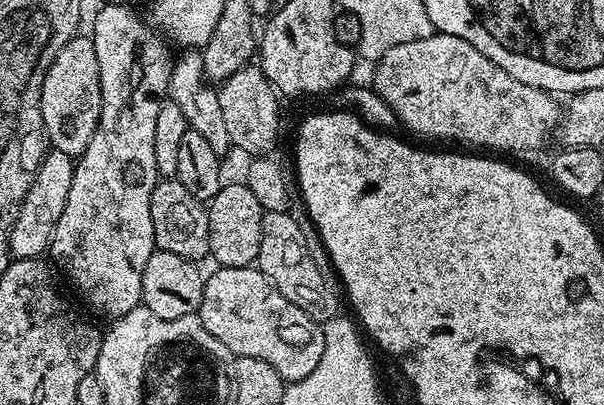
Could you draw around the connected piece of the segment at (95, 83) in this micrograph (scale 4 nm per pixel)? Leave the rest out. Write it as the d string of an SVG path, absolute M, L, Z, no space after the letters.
M77 35L57 51L57 59L49 67L45 75L45 83L41 87L41 115L43 116L43 131L51 149L65 151L72 159L83 156L85 147L89 147L89 139L99 126L101 119L101 67L97 67L97 51L93 47L90 36Z

